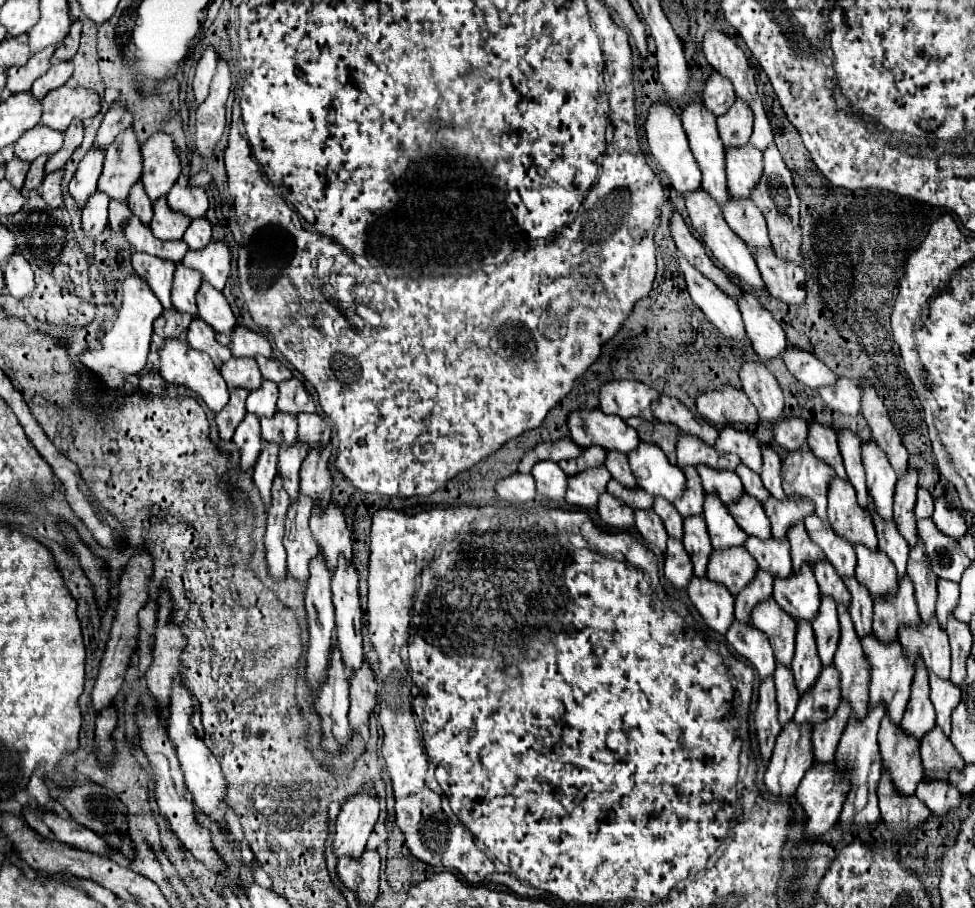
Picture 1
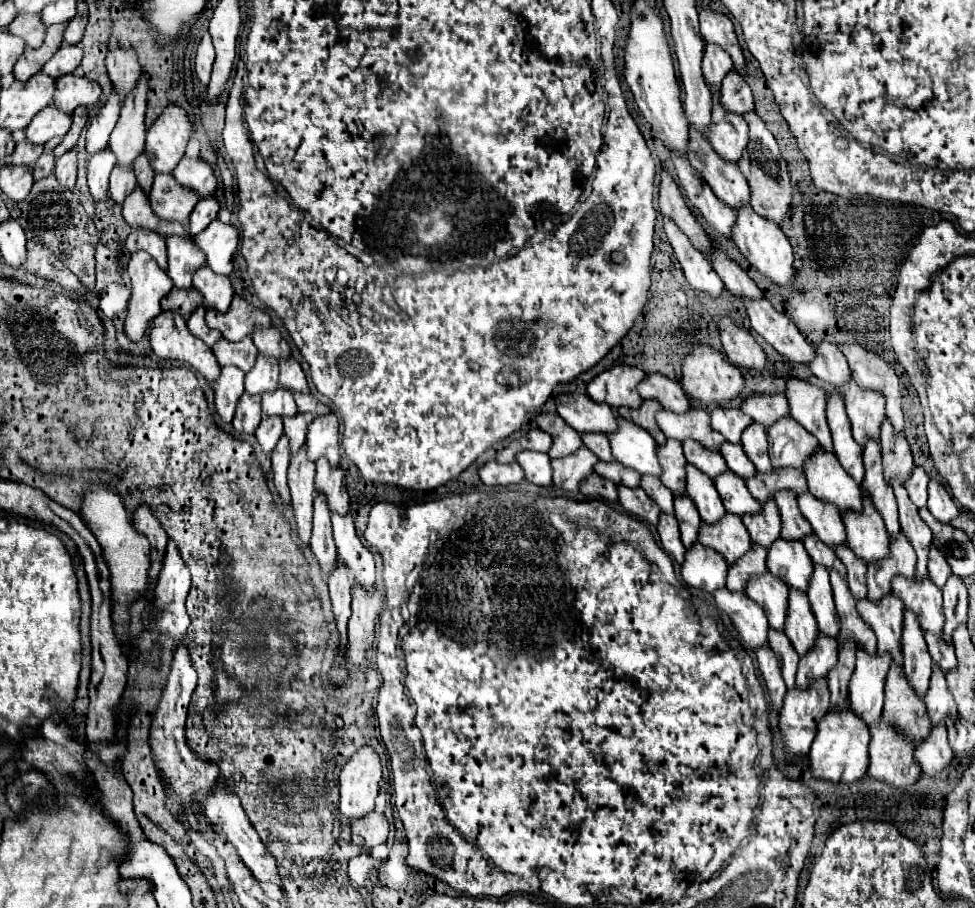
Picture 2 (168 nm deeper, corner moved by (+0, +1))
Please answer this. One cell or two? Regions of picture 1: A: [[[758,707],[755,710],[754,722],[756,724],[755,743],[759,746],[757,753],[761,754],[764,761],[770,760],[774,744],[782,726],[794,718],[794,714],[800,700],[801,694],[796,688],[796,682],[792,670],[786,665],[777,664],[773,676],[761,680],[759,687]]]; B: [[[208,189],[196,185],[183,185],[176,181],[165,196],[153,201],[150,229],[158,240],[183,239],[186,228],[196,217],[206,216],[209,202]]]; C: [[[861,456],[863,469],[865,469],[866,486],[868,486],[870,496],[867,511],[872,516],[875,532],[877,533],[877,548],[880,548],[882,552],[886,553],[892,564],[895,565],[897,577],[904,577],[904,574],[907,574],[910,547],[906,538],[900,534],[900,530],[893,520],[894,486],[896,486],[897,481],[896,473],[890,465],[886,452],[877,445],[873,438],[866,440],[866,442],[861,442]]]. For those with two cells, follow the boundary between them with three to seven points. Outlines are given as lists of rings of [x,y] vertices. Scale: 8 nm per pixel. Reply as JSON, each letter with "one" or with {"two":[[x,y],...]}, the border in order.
{"A":{"two":[[773,675],[778,720],[782,725]]},"B":{"two":[[165,196],[173,210],[183,212],[192,219]]},"C":{"two":[[871,497],[876,512],[884,519],[892,518]]}}

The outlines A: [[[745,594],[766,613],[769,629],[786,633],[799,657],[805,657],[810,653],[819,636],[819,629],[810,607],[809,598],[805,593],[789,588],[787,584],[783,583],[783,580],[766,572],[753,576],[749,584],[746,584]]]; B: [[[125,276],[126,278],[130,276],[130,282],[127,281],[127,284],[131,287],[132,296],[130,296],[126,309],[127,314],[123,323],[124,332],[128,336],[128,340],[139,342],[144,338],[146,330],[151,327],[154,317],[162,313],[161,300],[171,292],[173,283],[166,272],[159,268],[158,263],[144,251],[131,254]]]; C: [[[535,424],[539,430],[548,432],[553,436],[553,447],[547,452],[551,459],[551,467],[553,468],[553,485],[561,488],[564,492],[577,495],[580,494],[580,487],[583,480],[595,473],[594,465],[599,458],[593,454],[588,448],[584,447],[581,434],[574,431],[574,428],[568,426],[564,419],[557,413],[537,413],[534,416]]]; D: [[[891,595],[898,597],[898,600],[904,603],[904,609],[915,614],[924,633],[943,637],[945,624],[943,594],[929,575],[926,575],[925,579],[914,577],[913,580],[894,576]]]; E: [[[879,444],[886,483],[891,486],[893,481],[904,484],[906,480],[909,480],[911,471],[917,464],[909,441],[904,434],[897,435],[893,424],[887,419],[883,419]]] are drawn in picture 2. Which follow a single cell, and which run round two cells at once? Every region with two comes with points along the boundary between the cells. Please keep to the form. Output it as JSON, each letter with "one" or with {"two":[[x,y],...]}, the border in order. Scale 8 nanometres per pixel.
{"A":{"two":[[789,588],[787,612],[783,627],[784,632]]},"B":"one","C":{"two":[[583,447],[564,457],[551,459]]},"D":"one","E":"one"}

